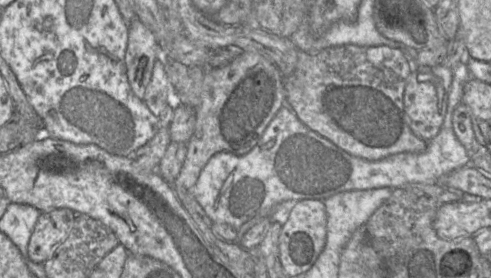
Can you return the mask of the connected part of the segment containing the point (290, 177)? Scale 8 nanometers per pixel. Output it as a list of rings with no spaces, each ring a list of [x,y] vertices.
[[[284,104],[257,145],[246,155],[219,152],[212,156],[202,169],[192,195],[213,223],[239,229],[252,218],[266,217],[276,205],[289,200],[325,200],[345,191],[438,183],[444,176],[471,162],[471,157],[455,135],[453,112],[446,111],[439,133],[427,141],[425,151],[398,153],[378,161],[368,161],[347,153],[309,129]]]

